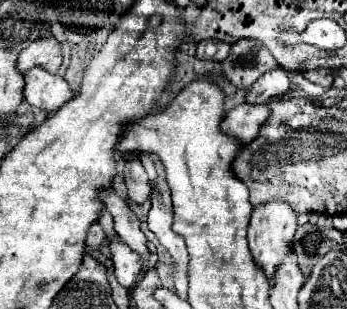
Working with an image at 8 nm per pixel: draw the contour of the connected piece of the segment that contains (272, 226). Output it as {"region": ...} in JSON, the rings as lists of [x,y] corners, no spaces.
{"region":[[[273,200],[269,204],[261,204],[253,208],[253,216],[249,224],[249,248],[253,252],[255,264],[263,270],[269,282],[273,282],[273,276],[281,260],[295,250],[295,230],[297,230],[297,214],[289,204],[281,200]]]}

